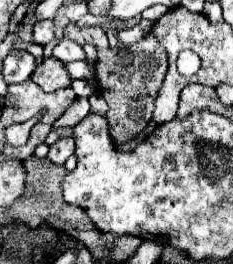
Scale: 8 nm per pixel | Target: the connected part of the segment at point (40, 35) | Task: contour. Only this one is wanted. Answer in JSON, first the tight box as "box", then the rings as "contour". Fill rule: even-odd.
{"box":[34,20,54,44],"contour":[[[44,20],[44,22],[36,22],[34,28],[34,42],[36,44],[48,44],[54,40],[54,22],[52,20]]]}

